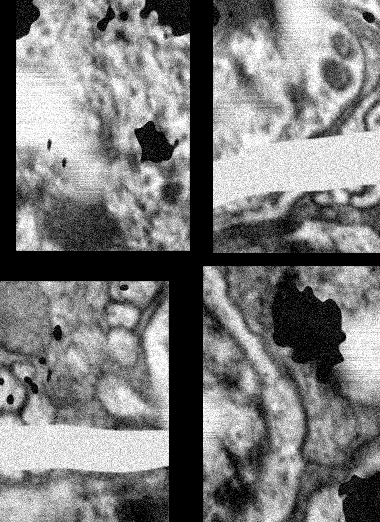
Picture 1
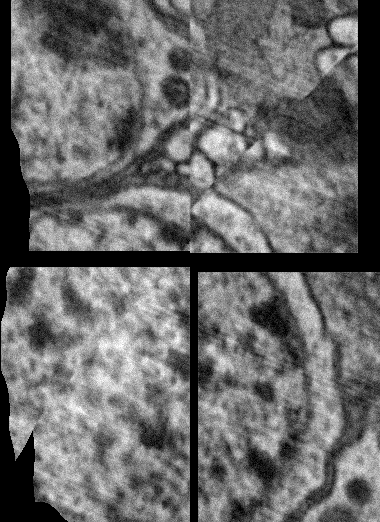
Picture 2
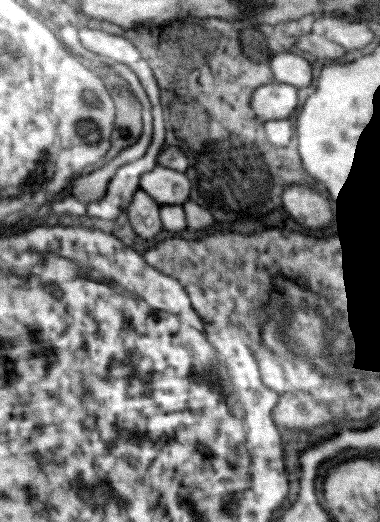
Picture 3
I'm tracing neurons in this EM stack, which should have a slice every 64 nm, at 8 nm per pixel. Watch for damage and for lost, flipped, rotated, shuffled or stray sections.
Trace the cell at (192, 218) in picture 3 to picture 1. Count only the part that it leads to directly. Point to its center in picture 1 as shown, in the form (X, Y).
(39, 413)

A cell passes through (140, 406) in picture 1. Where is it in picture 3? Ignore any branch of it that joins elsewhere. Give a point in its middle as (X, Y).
(309, 207)

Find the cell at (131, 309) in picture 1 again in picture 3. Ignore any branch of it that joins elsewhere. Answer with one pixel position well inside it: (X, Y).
(271, 101)

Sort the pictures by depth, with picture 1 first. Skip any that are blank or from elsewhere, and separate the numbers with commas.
1, 2, 3

